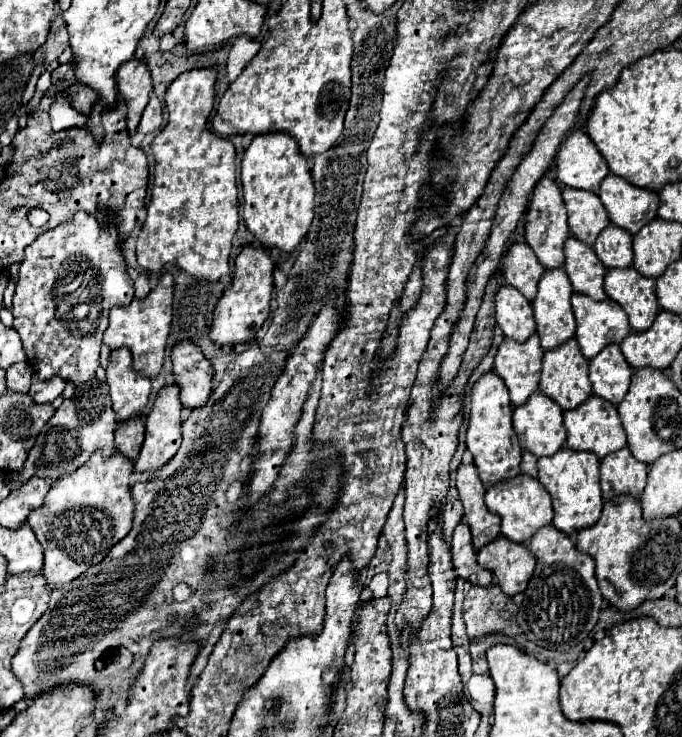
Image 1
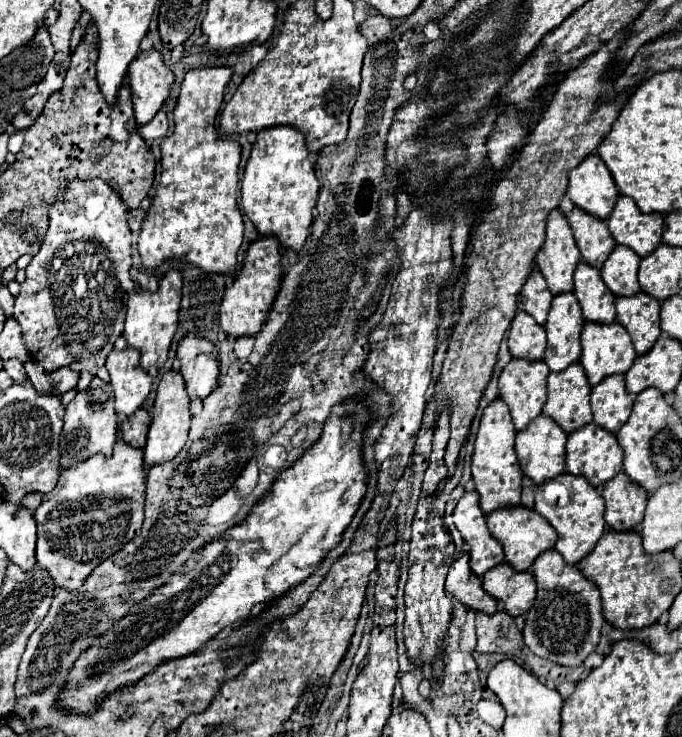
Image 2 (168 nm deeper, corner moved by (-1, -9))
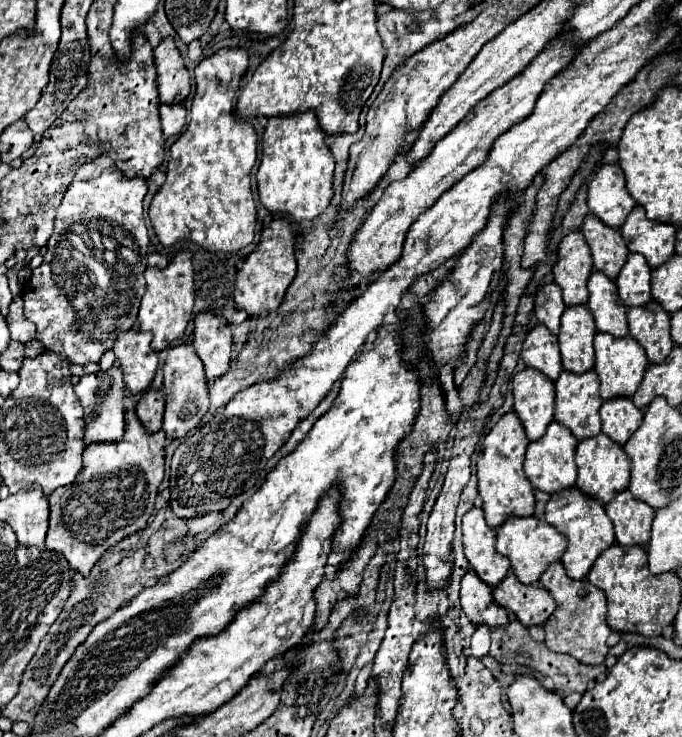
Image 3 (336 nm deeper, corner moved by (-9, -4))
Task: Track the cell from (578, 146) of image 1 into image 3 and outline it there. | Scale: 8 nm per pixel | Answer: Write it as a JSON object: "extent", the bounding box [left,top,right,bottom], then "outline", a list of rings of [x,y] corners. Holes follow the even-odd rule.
{"extent":[588,164,636,230],"outline":[[[602,164],[588,184],[588,206],[606,226],[620,230],[636,200],[628,194],[624,172],[618,164]]]}

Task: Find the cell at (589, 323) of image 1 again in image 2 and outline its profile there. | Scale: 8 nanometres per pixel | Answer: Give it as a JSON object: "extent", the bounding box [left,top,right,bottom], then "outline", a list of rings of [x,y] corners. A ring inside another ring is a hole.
{"extent":[580,323,636,385],"outline":[[[584,323],[580,363],[590,385],[596,385],[608,373],[626,373],[636,357],[628,331],[618,323]]]}

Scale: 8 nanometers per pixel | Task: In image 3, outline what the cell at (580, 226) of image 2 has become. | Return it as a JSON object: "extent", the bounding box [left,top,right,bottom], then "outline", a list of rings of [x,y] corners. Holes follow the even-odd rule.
{"extent":[582,214,628,280],"outline":[[[588,214],[584,220],[582,234],[592,250],[594,270],[602,270],[602,274],[606,274],[610,280],[616,280],[622,264],[628,258],[628,248],[622,234],[614,228],[608,228],[592,214]]]}

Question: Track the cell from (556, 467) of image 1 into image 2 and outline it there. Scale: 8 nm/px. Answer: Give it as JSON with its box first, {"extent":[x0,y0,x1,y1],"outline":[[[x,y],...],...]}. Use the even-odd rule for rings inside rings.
{"extent":[534,473,606,565],"outline":[[[562,473],[556,477],[556,481],[560,481],[562,485],[566,485],[566,489],[570,491],[570,501],[564,507],[558,505],[548,505],[544,501],[544,493],[542,487],[538,485],[536,489],[536,505],[534,509],[538,509],[538,513],[542,517],[546,517],[552,527],[558,531],[558,541],[556,541],[556,549],[560,551],[560,555],[564,557],[566,563],[574,565],[578,563],[590,549],[596,547],[596,541],[600,539],[600,535],[606,529],[606,521],[604,521],[604,499],[598,493],[598,489],[594,485],[590,485],[590,481],[586,477],[580,475],[570,475],[570,473]]]}

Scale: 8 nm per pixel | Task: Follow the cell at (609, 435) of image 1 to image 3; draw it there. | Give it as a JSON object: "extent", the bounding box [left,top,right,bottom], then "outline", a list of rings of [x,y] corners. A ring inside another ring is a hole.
{"extent":[576,434,630,504],"outline":[[[598,434],[594,438],[588,438],[586,442],[580,442],[576,448],[576,464],[578,464],[578,480],[576,480],[578,490],[588,498],[600,500],[602,504],[608,504],[616,494],[626,490],[630,484],[630,460],[626,458],[624,448],[614,444],[606,434]]]}

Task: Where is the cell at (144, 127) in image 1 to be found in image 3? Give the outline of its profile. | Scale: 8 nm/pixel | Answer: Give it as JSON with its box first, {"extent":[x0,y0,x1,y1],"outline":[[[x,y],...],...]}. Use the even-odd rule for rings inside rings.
{"extent":[160,104,186,136],"outline":[[[162,104],[160,106],[160,120],[162,120],[164,136],[174,136],[186,124],[186,108],[182,104]]]}

